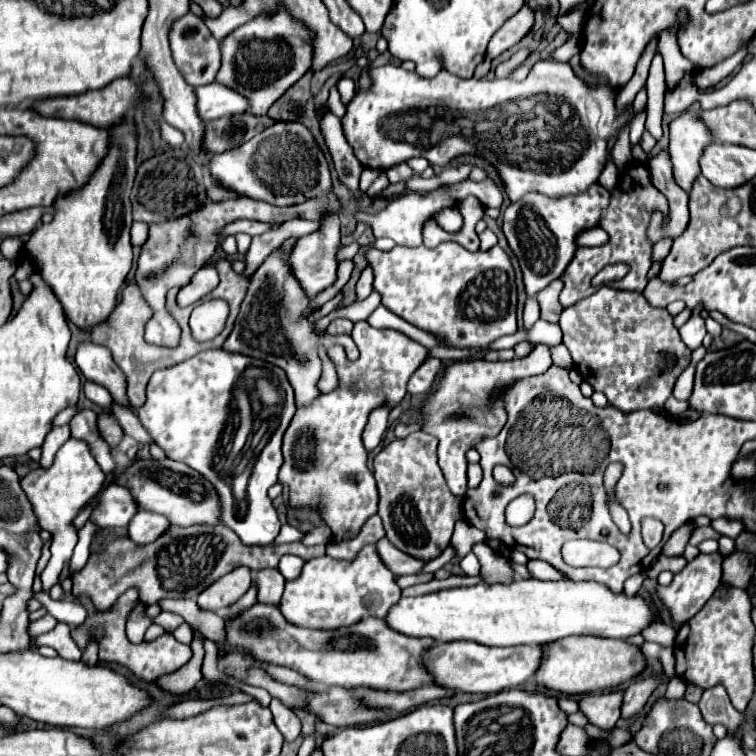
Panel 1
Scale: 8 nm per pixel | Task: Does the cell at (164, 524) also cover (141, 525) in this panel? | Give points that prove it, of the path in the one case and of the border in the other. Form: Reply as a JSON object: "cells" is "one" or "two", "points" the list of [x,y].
{"cells":"one","points":[[153,521]]}

